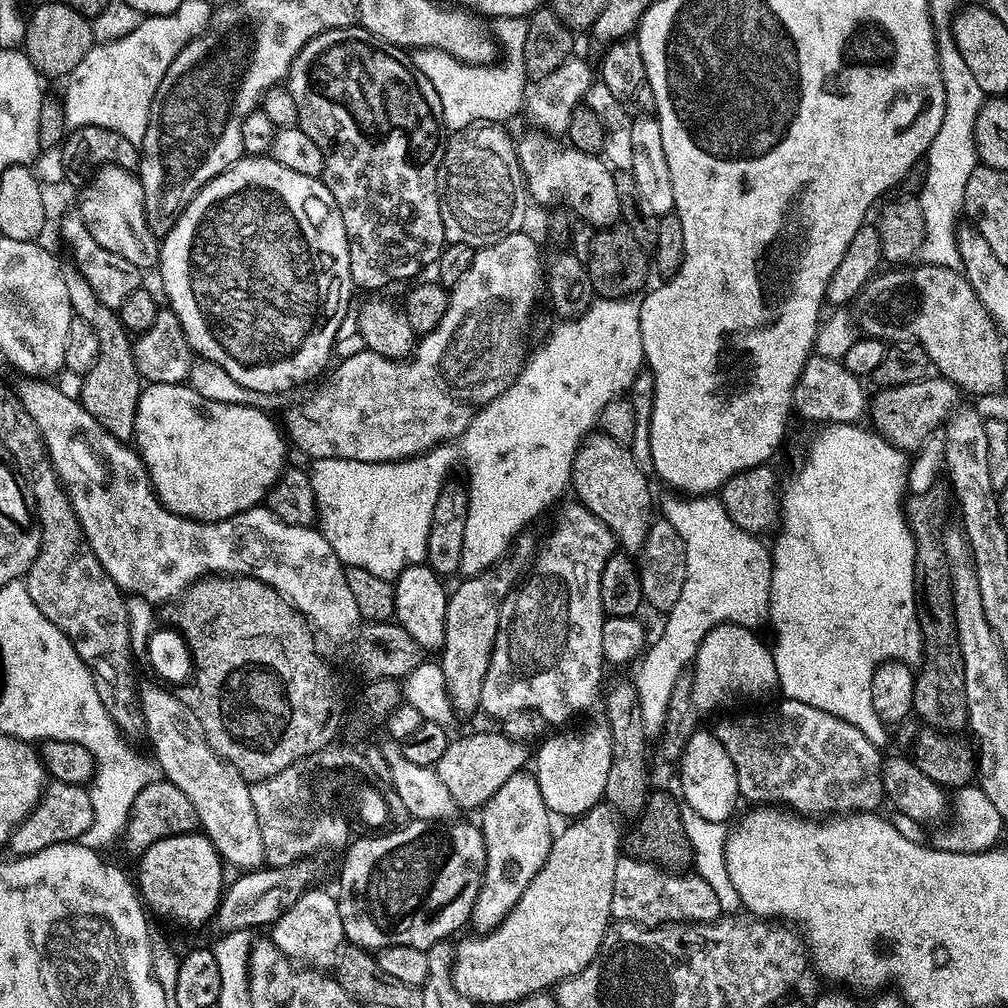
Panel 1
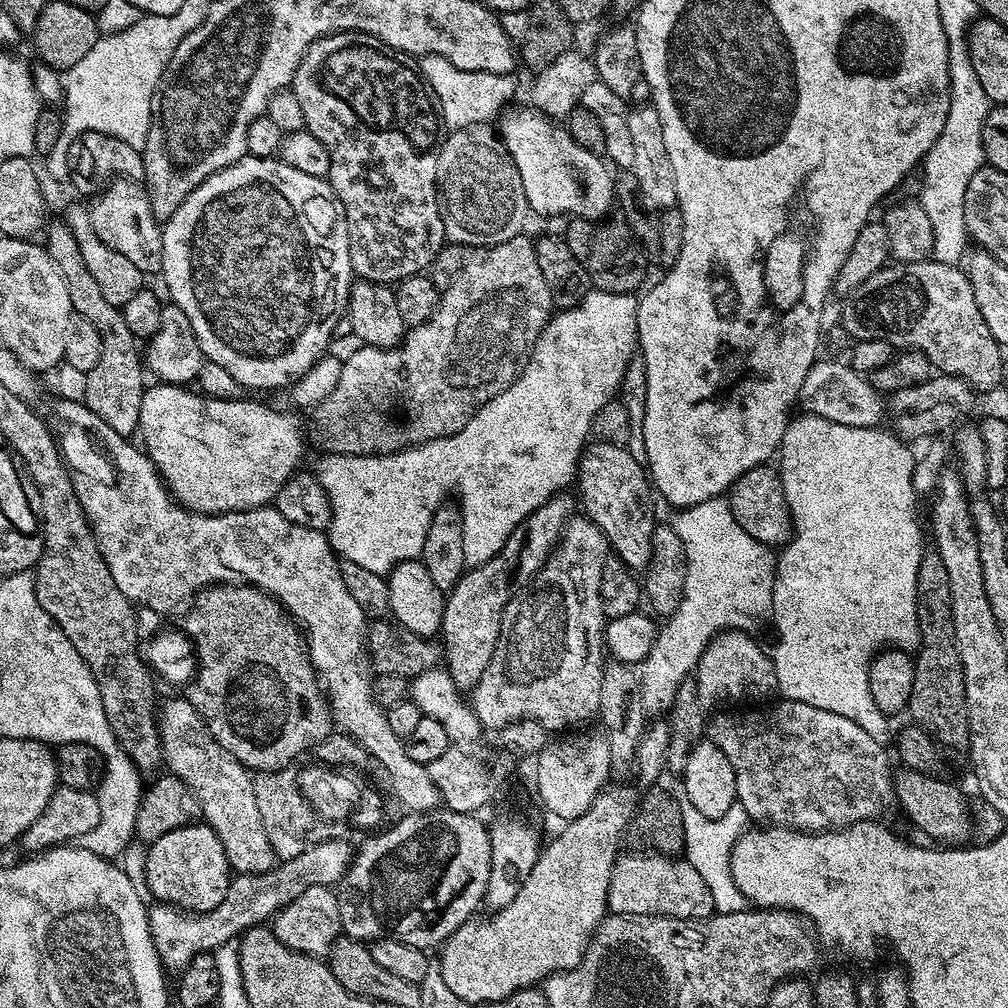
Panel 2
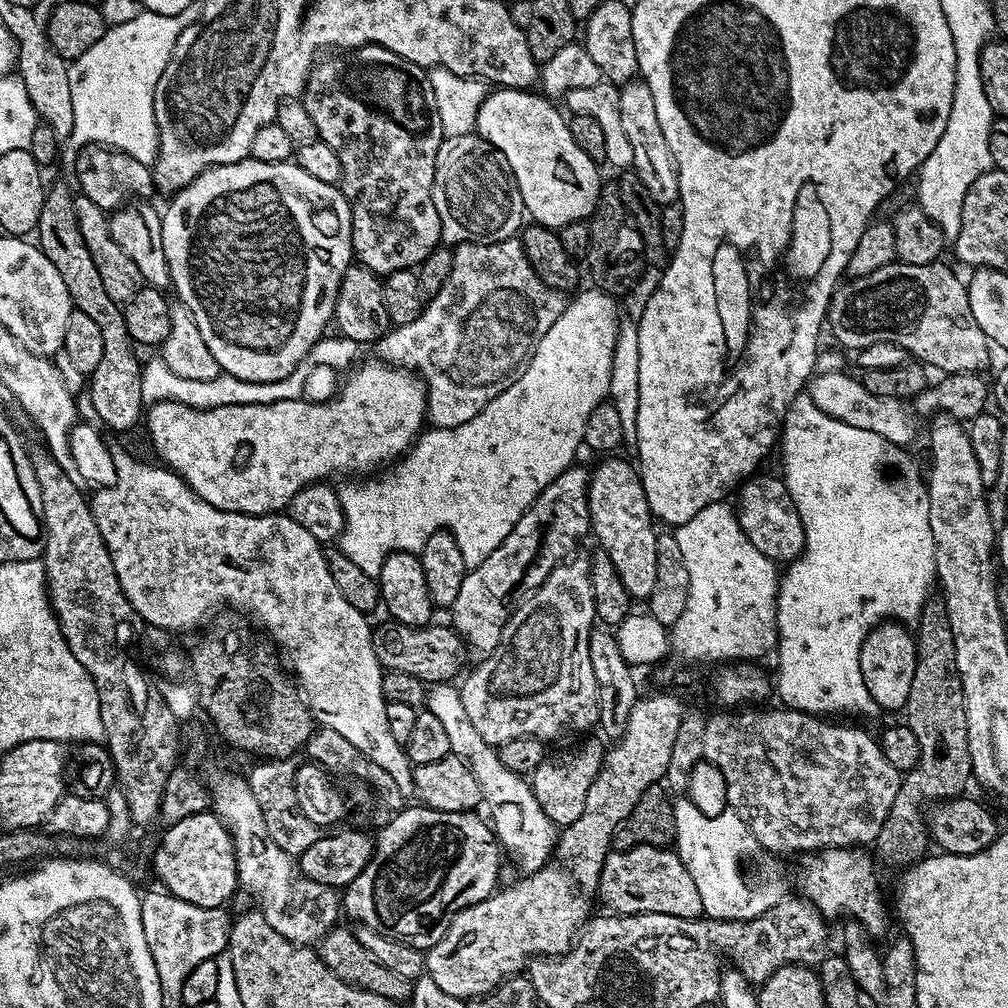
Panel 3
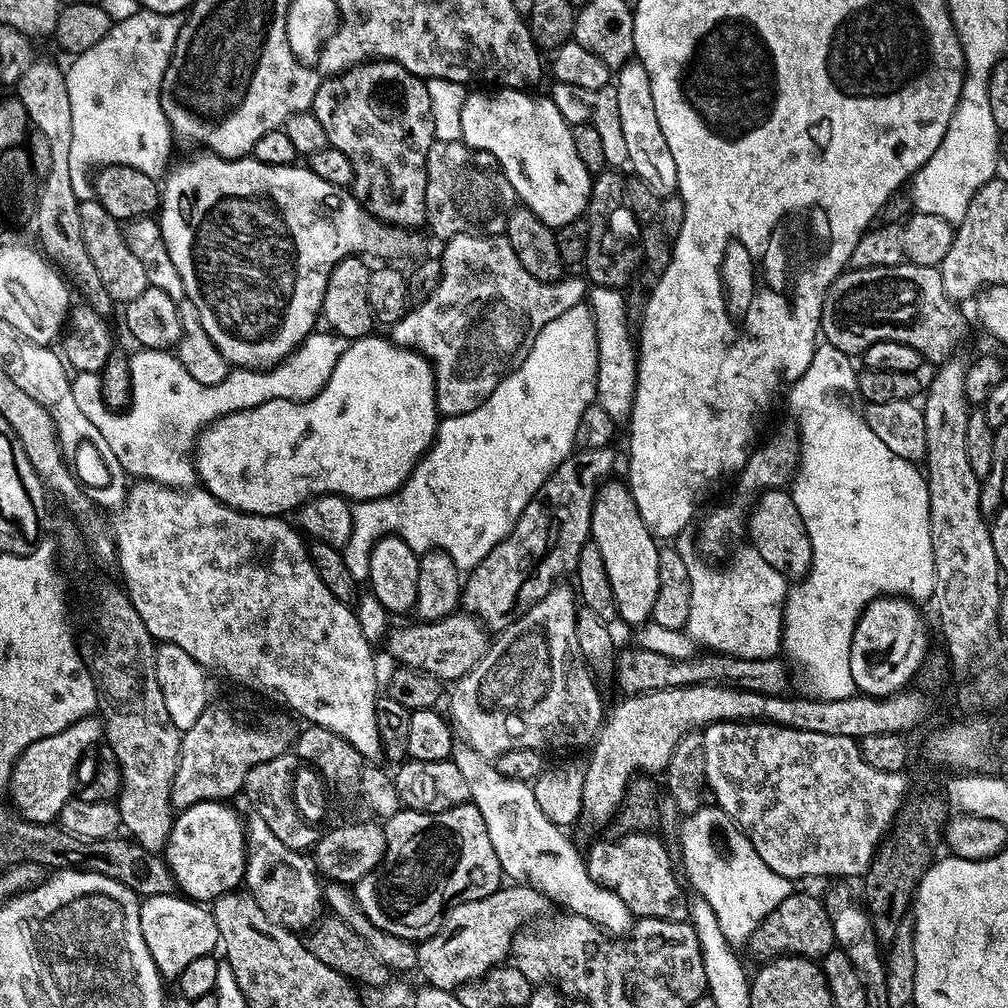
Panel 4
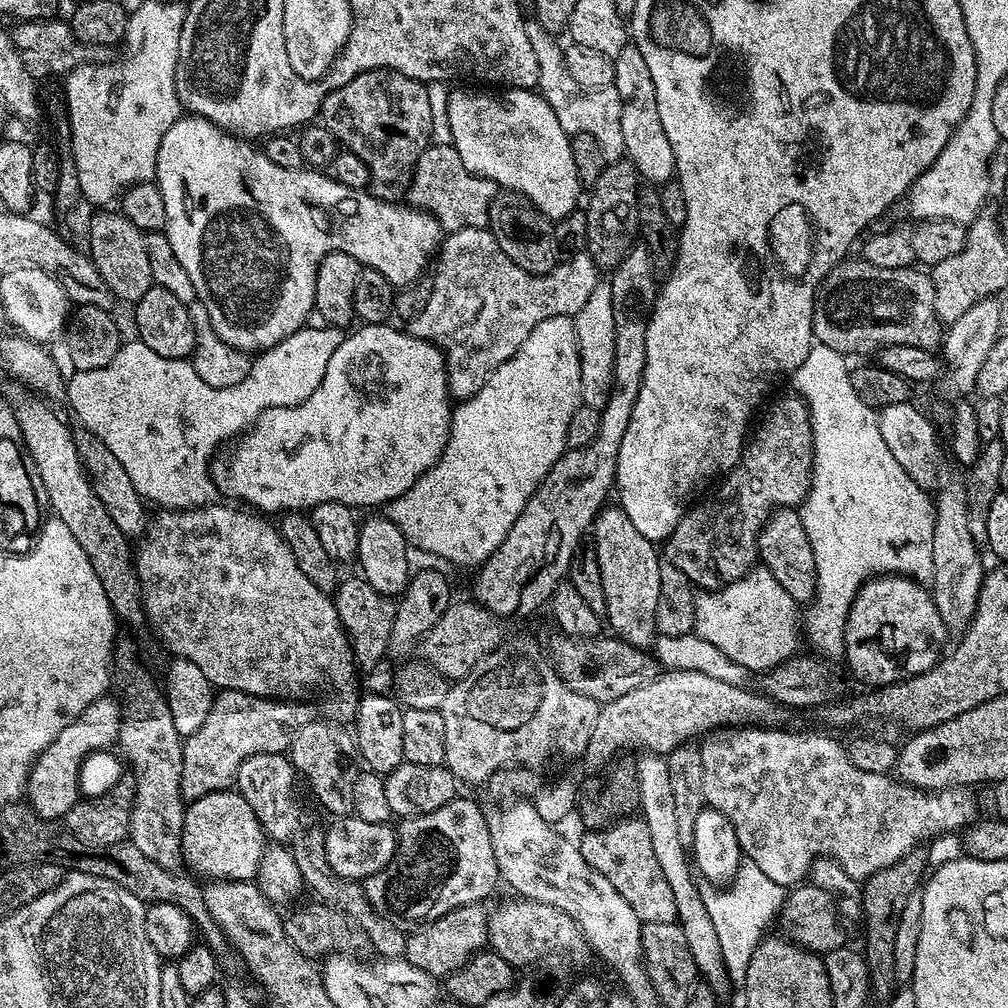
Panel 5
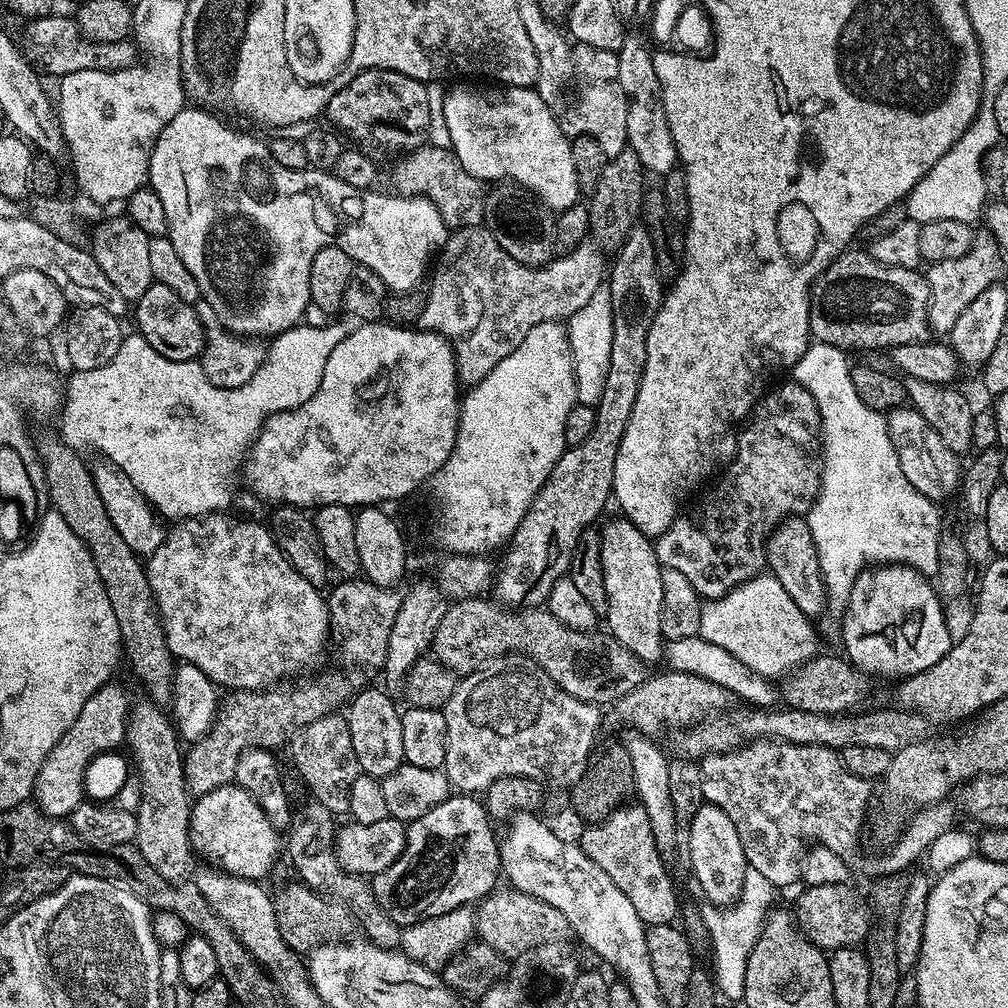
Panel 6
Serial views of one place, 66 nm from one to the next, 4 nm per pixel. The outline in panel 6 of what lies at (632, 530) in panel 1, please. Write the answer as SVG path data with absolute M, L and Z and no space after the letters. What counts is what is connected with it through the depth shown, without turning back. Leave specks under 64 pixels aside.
M617 518L600 532L602 574L608 599L607 631L630 654L651 666L664 655L666 641L662 634L662 574L653 541L629 520Z

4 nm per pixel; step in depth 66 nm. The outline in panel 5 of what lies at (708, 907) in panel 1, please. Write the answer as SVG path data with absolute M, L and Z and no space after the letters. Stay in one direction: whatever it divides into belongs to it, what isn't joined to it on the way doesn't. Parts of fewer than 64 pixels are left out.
M620 818L615 823L601 828L599 831L585 831L578 847L582 858L602 878L610 881L610 886L630 902L630 910L638 914L644 924L677 923L678 906L674 906L674 890L662 875L662 866L658 866L658 857L654 854L654 846L650 842L650 830L642 818Z

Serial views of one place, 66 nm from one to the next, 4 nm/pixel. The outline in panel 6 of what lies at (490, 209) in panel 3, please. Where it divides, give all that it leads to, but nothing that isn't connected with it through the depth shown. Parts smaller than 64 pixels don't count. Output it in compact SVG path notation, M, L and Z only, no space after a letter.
M425 146L413 148L400 160L400 165L392 172L392 184L397 193L402 196L425 196L442 214L445 224L449 229L478 228L484 222L484 193L485 185L471 176L458 162L455 152L446 148Z

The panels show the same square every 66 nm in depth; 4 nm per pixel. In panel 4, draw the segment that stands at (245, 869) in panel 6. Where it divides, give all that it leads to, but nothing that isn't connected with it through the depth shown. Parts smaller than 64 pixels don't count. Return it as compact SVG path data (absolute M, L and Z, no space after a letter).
M218 800L198 802L183 809L173 819L170 838L162 855L176 880L177 889L192 901L211 902L241 887L246 855L246 824L242 816L228 806Z

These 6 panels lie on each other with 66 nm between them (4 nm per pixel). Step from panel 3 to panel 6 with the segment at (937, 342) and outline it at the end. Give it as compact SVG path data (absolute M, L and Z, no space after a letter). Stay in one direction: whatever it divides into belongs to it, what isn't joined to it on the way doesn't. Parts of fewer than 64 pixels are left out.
M845 250L840 257L812 283L808 294L808 331L821 344L833 344L835 348L885 348L891 350L915 340L927 340L928 285L919 271L898 266L886 266L878 262L871 251Z

